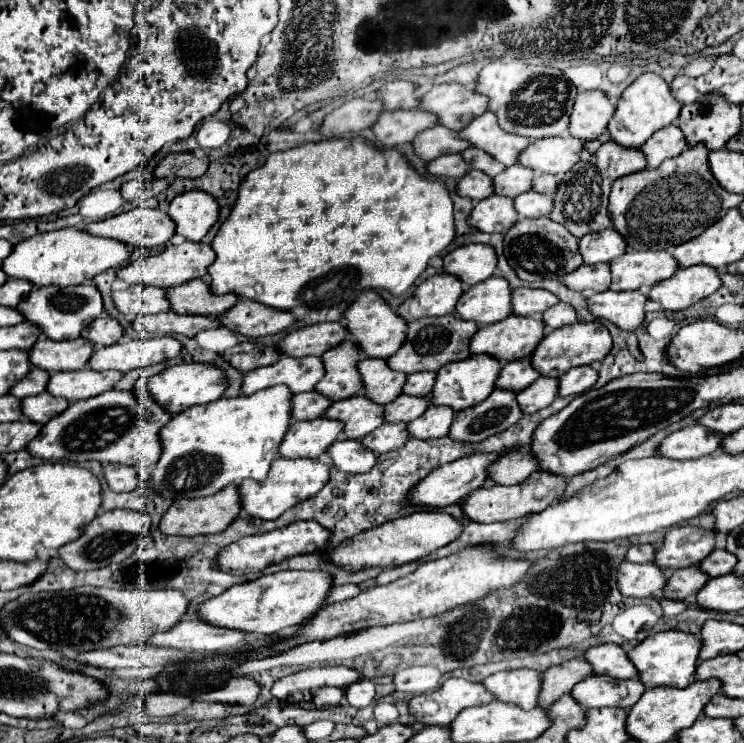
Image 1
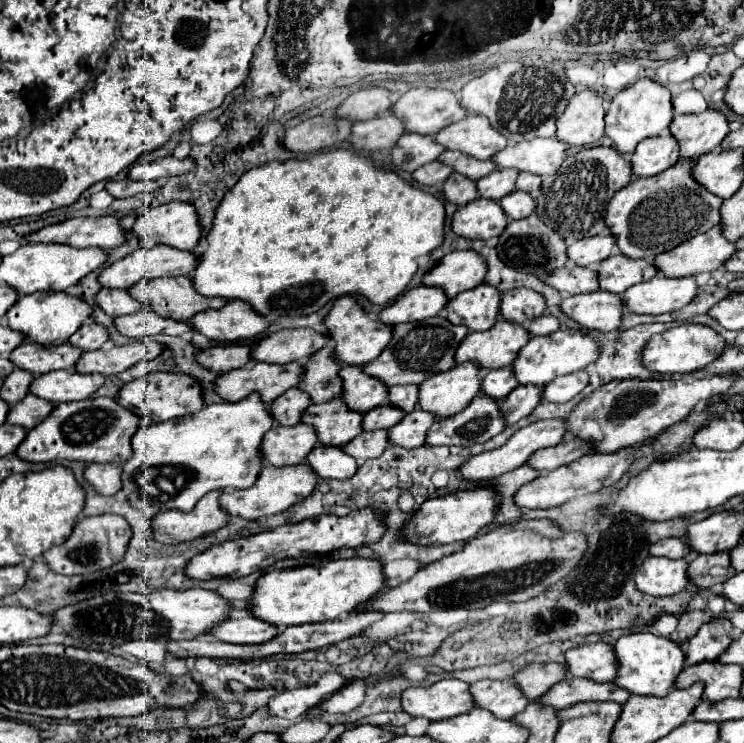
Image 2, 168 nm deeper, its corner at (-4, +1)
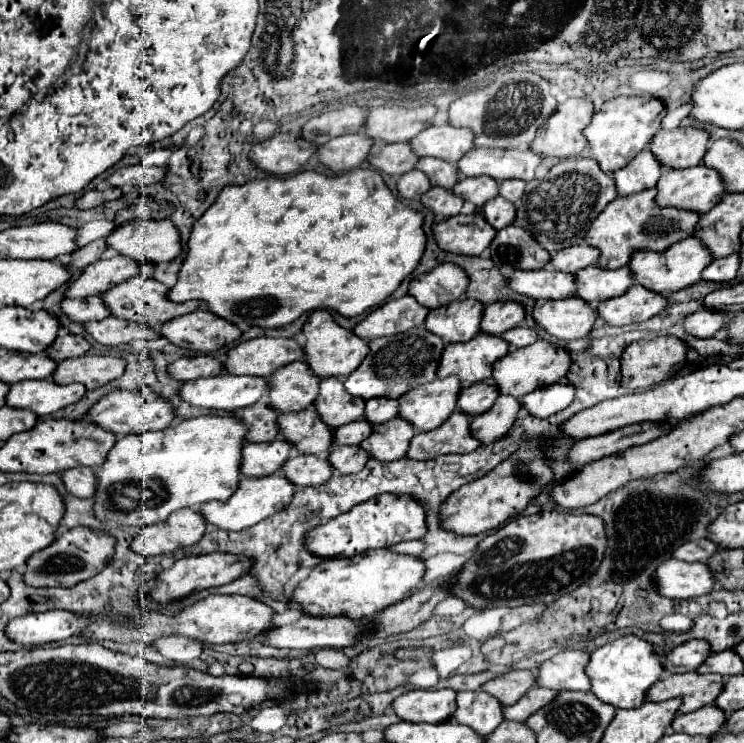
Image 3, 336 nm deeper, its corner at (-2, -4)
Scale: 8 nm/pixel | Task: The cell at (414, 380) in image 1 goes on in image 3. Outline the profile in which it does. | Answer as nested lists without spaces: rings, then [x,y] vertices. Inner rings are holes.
[[[366,400],[362,418],[370,424],[384,424],[396,418],[396,400]]]

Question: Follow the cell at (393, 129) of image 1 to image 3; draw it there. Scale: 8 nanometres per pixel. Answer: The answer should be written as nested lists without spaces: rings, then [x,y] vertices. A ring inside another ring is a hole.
[[[346,134],[346,136],[338,136],[334,140],[328,140],[326,144],[318,146],[316,156],[318,162],[324,164],[328,170],[332,172],[348,172],[358,168],[366,156],[368,156],[368,148],[374,144],[374,140],[362,136],[362,134]]]

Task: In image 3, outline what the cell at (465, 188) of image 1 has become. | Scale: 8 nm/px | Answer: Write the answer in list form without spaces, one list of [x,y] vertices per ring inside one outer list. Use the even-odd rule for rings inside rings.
[[[430,188],[420,200],[436,216],[448,216],[448,218],[460,214],[460,208],[464,204],[462,198],[454,196],[450,190],[444,190],[444,188]]]

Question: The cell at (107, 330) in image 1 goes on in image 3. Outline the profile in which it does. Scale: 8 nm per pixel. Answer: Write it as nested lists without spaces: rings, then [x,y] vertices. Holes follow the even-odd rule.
[[[60,334],[46,350],[44,354],[48,358],[52,358],[54,362],[60,362],[60,360],[66,360],[66,358],[76,358],[76,356],[82,356],[86,350],[90,348],[90,344],[82,338],[82,336],[74,336],[74,334]]]

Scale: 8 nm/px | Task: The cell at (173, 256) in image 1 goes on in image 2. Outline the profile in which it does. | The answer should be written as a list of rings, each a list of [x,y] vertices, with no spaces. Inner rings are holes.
[[[156,245],[156,247],[140,247],[134,253],[130,253],[128,257],[108,265],[102,269],[98,281],[104,287],[112,287],[112,289],[130,289],[134,287],[140,279],[158,279],[158,277],[178,277],[178,275],[190,275],[192,271],[196,271],[196,265],[200,263],[200,259],[190,253],[190,251],[182,251],[170,245]]]

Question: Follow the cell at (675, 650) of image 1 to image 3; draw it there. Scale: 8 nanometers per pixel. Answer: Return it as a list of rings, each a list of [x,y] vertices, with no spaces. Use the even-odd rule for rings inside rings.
[[[624,636],[614,642],[596,648],[586,664],[586,674],[592,682],[592,692],[606,704],[614,708],[638,708],[644,704],[646,690],[662,676],[662,662],[654,656],[652,646],[638,636]]]

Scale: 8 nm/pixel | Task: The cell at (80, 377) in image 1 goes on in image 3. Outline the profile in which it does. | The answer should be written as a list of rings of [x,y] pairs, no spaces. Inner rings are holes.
[[[50,378],[46,380],[24,380],[10,386],[6,394],[6,406],[32,410],[38,416],[54,414],[84,396],[86,388],[82,384],[68,384],[60,386],[54,384]]]

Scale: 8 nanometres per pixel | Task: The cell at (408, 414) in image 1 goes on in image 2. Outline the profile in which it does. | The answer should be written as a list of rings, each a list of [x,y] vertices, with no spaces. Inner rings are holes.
[[[384,403],[364,415],[364,431],[376,431],[376,429],[390,429],[398,425],[408,413],[392,403]]]

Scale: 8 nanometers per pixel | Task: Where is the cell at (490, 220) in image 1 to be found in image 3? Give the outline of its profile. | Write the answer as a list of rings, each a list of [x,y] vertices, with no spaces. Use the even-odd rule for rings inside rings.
[[[458,214],[432,226],[438,248],[462,256],[478,256],[496,236],[496,230],[486,224],[482,214]]]

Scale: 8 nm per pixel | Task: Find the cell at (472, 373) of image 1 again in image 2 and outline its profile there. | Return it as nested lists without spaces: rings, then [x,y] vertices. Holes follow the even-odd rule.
[[[474,361],[460,363],[452,371],[432,375],[420,385],[420,407],[440,417],[450,417],[466,409],[480,393],[482,367]]]

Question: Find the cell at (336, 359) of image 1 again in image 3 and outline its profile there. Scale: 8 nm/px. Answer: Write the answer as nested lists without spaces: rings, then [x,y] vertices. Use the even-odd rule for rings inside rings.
[[[306,362],[282,366],[272,376],[268,376],[268,386],[268,406],[280,414],[306,410],[318,394],[318,378],[308,372]]]

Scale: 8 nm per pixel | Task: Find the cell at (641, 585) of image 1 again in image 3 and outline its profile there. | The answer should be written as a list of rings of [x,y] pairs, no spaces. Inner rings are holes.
[[[676,558],[656,568],[654,580],[662,596],[682,600],[710,594],[716,586],[716,578],[706,562],[682,562]]]

